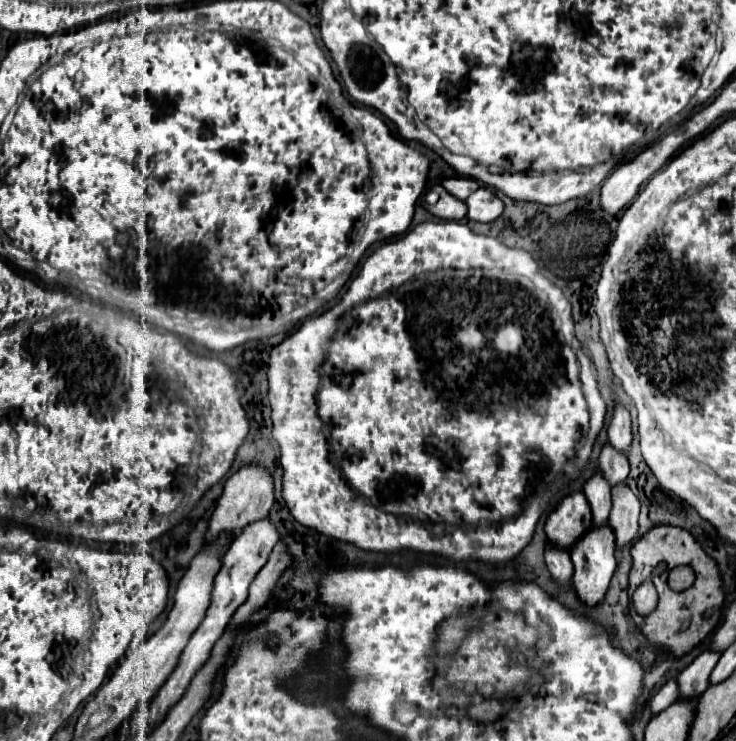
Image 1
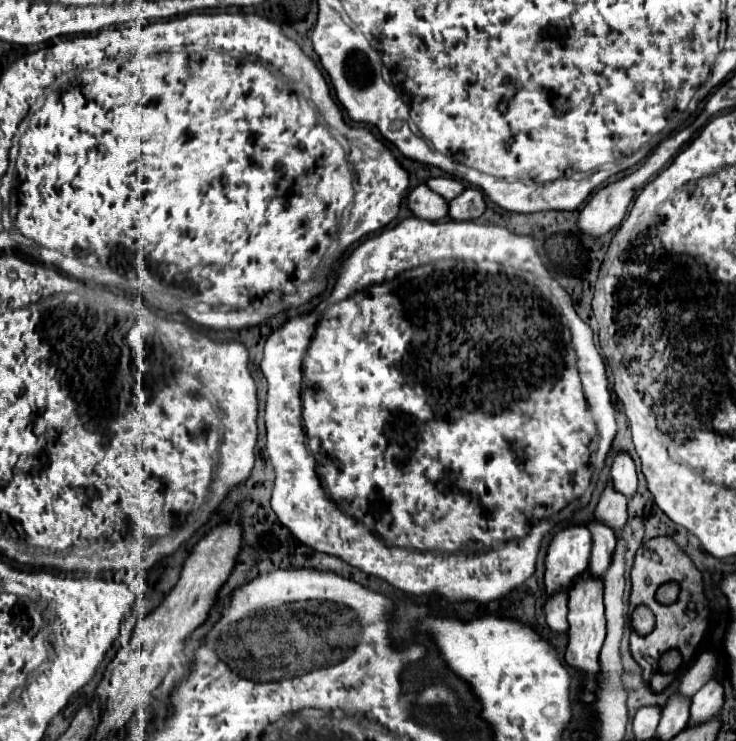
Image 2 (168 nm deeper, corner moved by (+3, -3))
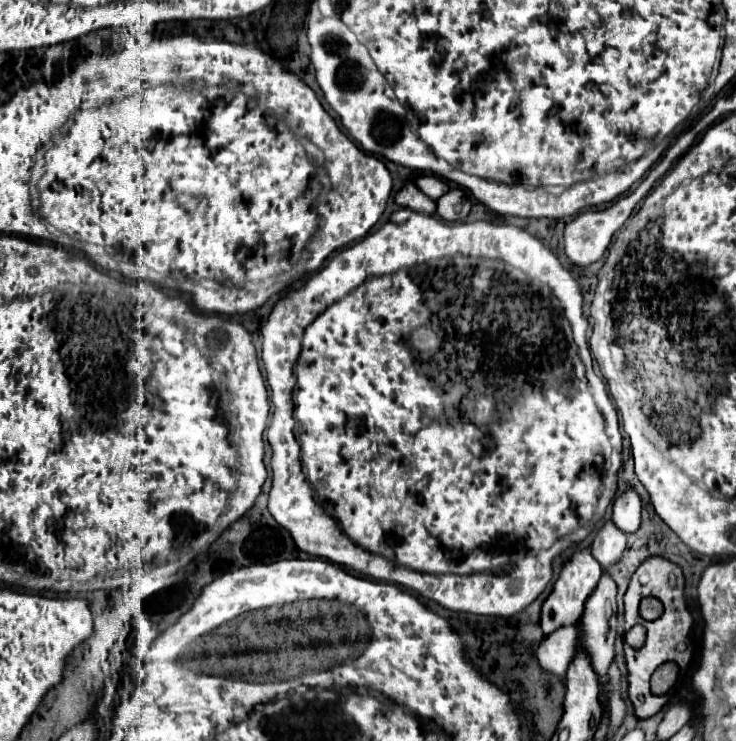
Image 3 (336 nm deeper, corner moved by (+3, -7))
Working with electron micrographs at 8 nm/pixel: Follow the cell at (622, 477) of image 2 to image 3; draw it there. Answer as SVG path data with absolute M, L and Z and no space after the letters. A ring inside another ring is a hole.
M629 489L621 497L615 499L611 521L625 535L631 535L631 533L635 533L639 529L639 523L641 523L641 499L639 499L639 493L635 489Z

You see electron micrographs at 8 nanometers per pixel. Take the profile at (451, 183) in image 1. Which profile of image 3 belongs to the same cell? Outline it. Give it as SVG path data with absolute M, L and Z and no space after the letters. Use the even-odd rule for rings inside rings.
M423 175L423 177L417 177L417 179L415 179L415 185L417 185L427 197L431 197L433 201L439 199L443 193L449 191L449 187L447 187L439 177L435 177L435 175Z

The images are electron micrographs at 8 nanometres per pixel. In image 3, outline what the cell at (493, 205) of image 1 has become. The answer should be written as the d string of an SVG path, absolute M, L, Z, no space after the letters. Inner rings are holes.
M459 189L447 191L443 197L437 199L437 215L445 221L461 221L467 217L471 203Z

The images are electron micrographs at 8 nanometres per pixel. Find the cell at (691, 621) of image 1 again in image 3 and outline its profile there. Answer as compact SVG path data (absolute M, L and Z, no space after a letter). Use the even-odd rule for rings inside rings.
M649 557L631 577L629 589L625 593L625 613L627 613L627 621L625 621L625 629L631 629L631 625L641 623L647 629L647 643L643 645L643 649L637 651L627 651L625 653L625 661L627 661L627 681L629 681L629 699L633 703L633 711L637 719L647 719L651 715L655 715L669 699L663 697L655 697L649 691L649 679L653 675L653 671L667 663L673 661L679 667L687 667L689 661L693 659L693 649L687 649L689 643L689 631L693 625L693 617L687 609L685 603L685 595L683 595L683 587L685 587L685 577L681 573L681 569L677 565L673 565L667 559L661 557ZM643 597L657 597L663 603L665 613L657 619L657 621L645 621L639 617L639 601Z

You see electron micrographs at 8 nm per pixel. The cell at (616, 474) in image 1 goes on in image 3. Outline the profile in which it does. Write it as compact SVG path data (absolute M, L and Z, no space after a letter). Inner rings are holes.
M607 521L595 535L595 541L591 545L591 555L601 563L603 569L609 569L611 565L621 561L625 543L627 543L627 537L619 533L619 529L615 529L613 521Z

